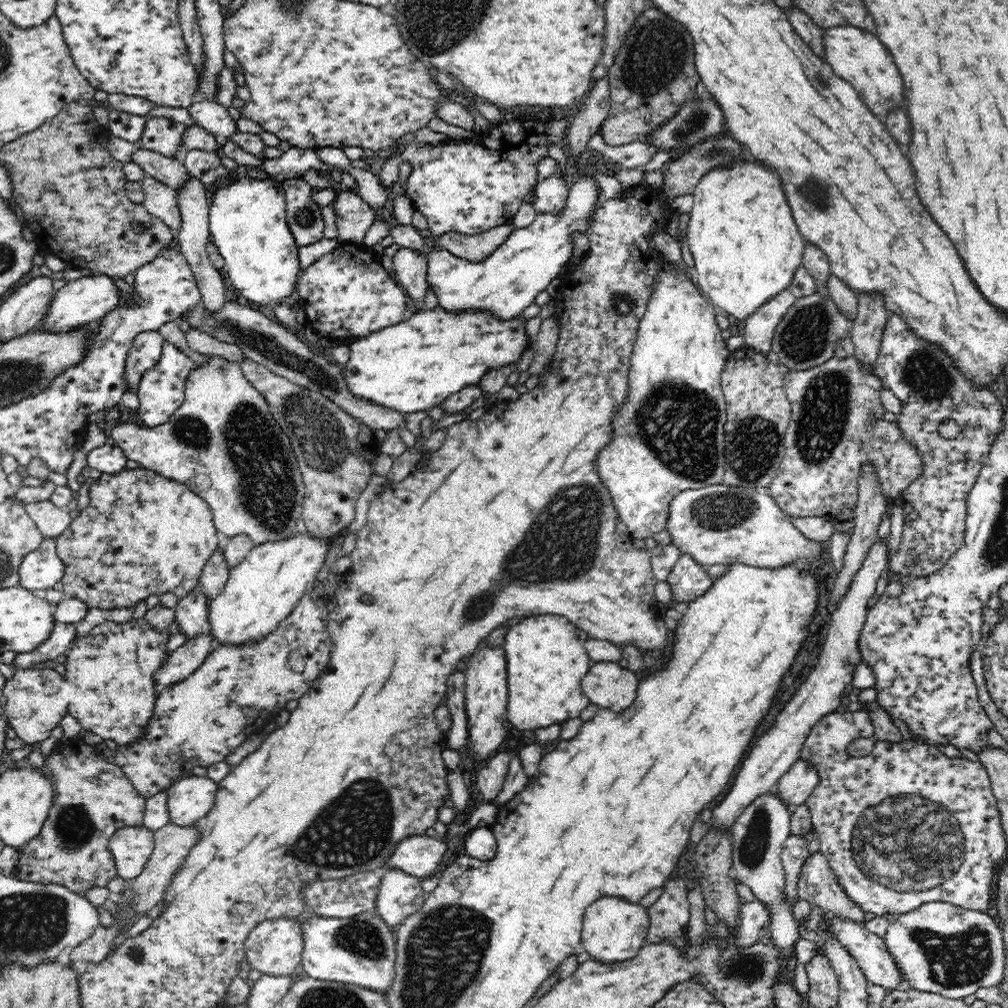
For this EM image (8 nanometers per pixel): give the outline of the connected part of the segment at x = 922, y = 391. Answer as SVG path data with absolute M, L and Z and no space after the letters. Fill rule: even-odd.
M890 313L874 364L874 373L886 389L902 404L902 413L893 419L898 422L903 436L917 447L923 461L922 474L897 497L906 518L904 532L897 553L889 560L890 572L901 576L927 577L940 570L950 557L963 545L966 529L967 498L979 472L988 461L988 455L996 438L1004 431L1005 407L996 400L994 392L982 385L974 385L954 365L954 359L942 347L914 334L902 317ZM954 420L960 427L956 438L940 436L938 427L942 422Z

